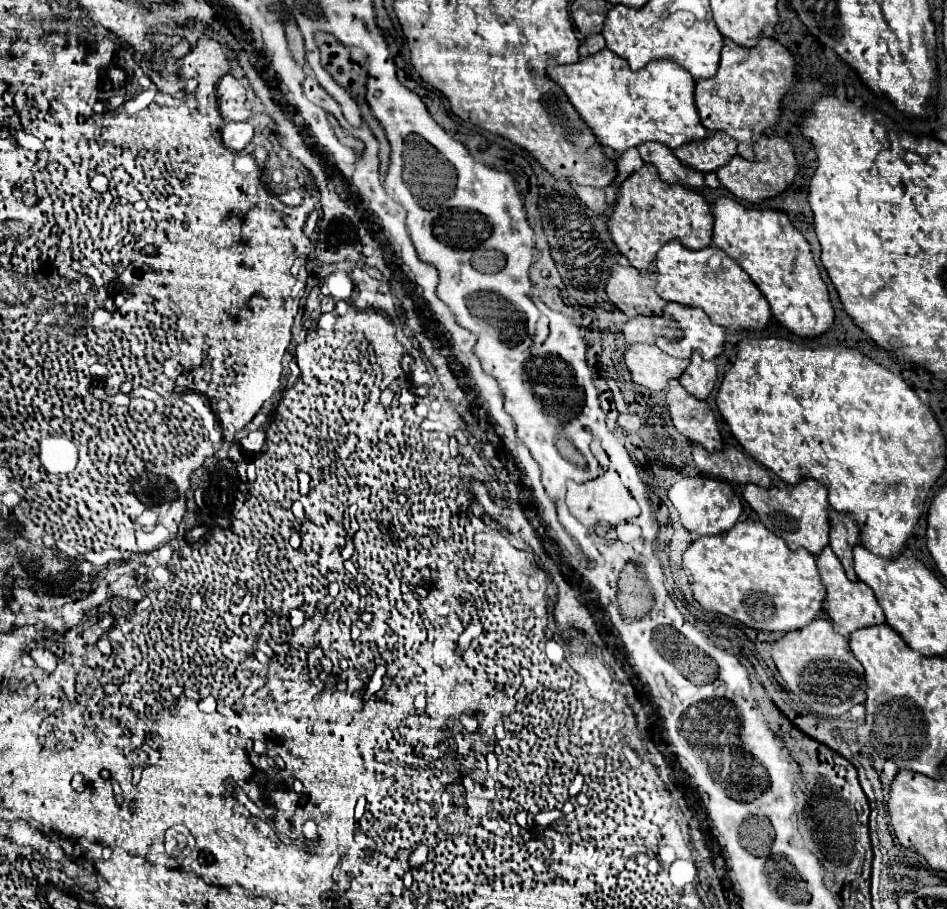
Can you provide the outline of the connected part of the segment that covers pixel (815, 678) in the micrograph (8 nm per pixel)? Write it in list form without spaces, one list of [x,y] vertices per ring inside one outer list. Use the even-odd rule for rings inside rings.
[[[814,619],[804,629],[786,633],[774,643],[772,659],[786,687],[814,713],[842,717],[854,705],[866,701],[866,679],[862,663],[850,651],[848,639],[842,637],[828,619]]]

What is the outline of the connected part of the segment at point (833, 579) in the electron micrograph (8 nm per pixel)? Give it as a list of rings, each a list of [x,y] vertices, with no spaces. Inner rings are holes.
[[[830,545],[822,549],[822,553],[816,557],[816,565],[818,565],[818,573],[822,579],[822,585],[826,585],[826,603],[828,603],[828,615],[830,619],[842,627],[844,631],[852,633],[860,627],[868,627],[868,625],[880,625],[884,623],[884,611],[878,605],[878,599],[874,595],[874,591],[864,583],[864,581],[850,581],[846,577],[846,571],[842,567],[842,563],[838,561],[838,557],[832,553]]]

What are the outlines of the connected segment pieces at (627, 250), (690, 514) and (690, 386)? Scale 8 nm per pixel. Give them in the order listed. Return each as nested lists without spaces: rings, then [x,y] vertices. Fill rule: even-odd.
[[[644,163],[642,169],[634,171],[618,189],[618,199],[612,205],[612,213],[606,219],[606,225],[610,229],[612,241],[616,243],[618,251],[622,255],[626,255],[626,259],[630,261],[632,267],[636,267],[638,271],[646,271],[646,267],[654,261],[656,253],[660,251],[660,247],[664,243],[668,243],[670,239],[680,239],[688,249],[704,249],[710,245],[712,241],[712,213],[708,203],[704,201],[704,197],[700,193],[696,193],[694,189],[688,189],[680,183],[664,183],[658,177],[658,171],[652,163]]]
[[[684,477],[678,483],[674,483],[668,491],[668,497],[672,505],[680,513],[680,521],[688,531],[694,531],[698,535],[716,535],[724,533],[726,529],[732,529],[742,513],[742,503],[736,497],[730,483],[714,477]]]
[[[694,353],[688,369],[684,371],[684,377],[680,377],[678,381],[694,397],[706,399],[716,383],[716,377],[716,365],[712,361],[704,361],[698,353]]]

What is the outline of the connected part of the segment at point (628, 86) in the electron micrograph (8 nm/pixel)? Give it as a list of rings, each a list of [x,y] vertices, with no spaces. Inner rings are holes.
[[[604,47],[600,53],[584,57],[572,65],[550,65],[548,77],[564,89],[572,107],[580,113],[582,121],[586,121],[596,139],[618,153],[624,153],[630,147],[638,147],[644,141],[660,141],[670,149],[676,149],[688,141],[704,139],[708,135],[708,129],[702,125],[694,105],[694,77],[670,59],[656,59],[642,71],[632,73],[622,57]]]

